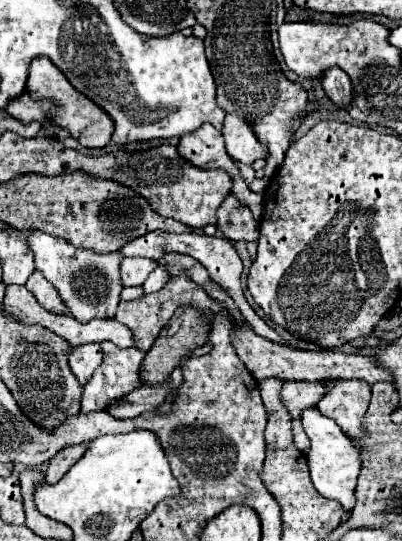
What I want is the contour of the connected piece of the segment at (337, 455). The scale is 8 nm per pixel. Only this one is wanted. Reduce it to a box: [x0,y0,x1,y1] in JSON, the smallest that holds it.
[302,408,362,512]

